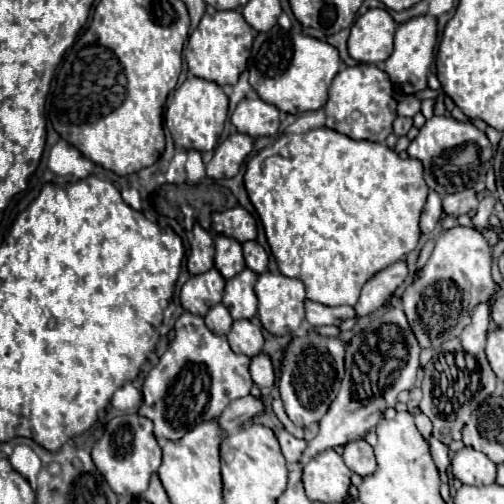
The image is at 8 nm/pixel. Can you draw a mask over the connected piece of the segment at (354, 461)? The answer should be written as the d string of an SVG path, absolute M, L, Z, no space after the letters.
M357 439L357 441L347 443L343 449L343 461L353 473L357 473L361 477L369 477L377 471L373 447L365 439Z

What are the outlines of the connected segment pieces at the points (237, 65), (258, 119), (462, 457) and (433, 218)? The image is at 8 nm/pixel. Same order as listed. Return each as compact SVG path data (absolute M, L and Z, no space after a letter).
M207 11L199 23L199 27L193 31L187 43L187 65L189 73L195 77L213 81L217 85L235 85L239 75L247 67L247 59L251 55L253 45L253 29L251 25L241 17L239 11Z
M243 99L231 115L231 123L239 133L249 137L275 135L279 129L279 109L261 99Z
M463 447L451 461L453 475L465 485L491 485L497 477L497 465L481 451Z
M429 193L429 199L425 203L425 209L421 213L421 231L423 233L431 233L435 229L435 225L439 223L441 219L441 213L443 213L443 207L441 207L441 195L439 193Z

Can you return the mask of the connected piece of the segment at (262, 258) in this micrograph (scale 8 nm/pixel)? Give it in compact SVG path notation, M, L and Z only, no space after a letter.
M247 241L243 245L243 253L245 253L245 263L249 269L253 269L253 273L261 275L267 271L267 253L257 241Z

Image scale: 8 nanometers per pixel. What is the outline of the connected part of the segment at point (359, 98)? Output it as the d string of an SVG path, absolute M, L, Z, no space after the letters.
M355 65L339 71L329 87L329 101L325 103L327 127L343 133L355 141L383 143L393 133L393 121L397 117L397 101L393 99L393 87L389 75L373 65Z

